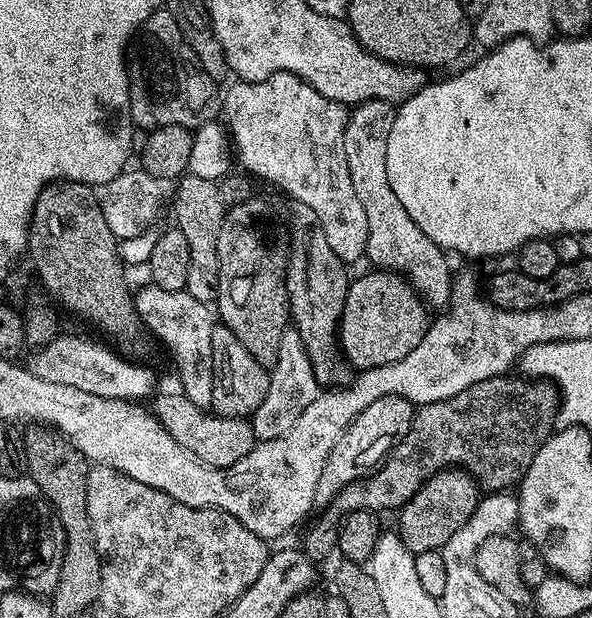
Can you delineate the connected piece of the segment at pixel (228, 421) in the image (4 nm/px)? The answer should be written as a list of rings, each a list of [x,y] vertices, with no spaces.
[[[181,390],[166,392],[163,396],[155,395],[152,402],[152,414],[184,446],[184,450],[192,450],[196,458],[200,458],[208,468],[231,468],[240,458],[244,458],[253,450],[256,437],[253,423],[246,418],[228,418],[213,411],[196,406]]]

